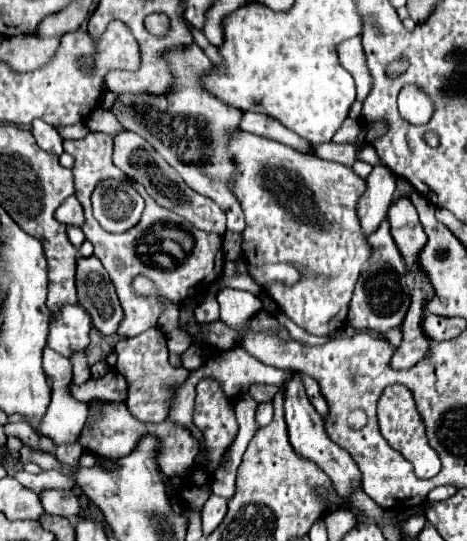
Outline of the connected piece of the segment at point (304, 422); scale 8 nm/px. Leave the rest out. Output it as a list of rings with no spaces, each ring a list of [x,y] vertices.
[[[292,374],[284,382],[284,390],[286,390],[286,402],[284,402],[286,424],[288,424],[288,434],[292,432],[292,448],[294,448],[294,452],[298,456],[314,462],[320,470],[324,470],[330,476],[330,480],[334,482],[334,488],[338,490],[338,496],[340,498],[346,496],[356,484],[360,484],[358,466],[354,466],[354,460],[350,458],[350,454],[346,454],[346,450],[342,450],[340,446],[330,442],[330,438],[326,434],[326,428],[324,428],[324,420],[316,414],[314,406],[310,404],[298,374]]]

